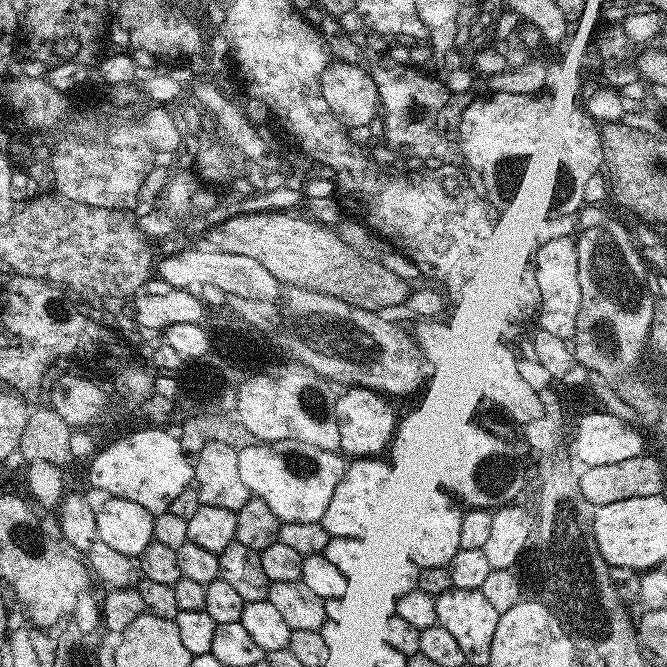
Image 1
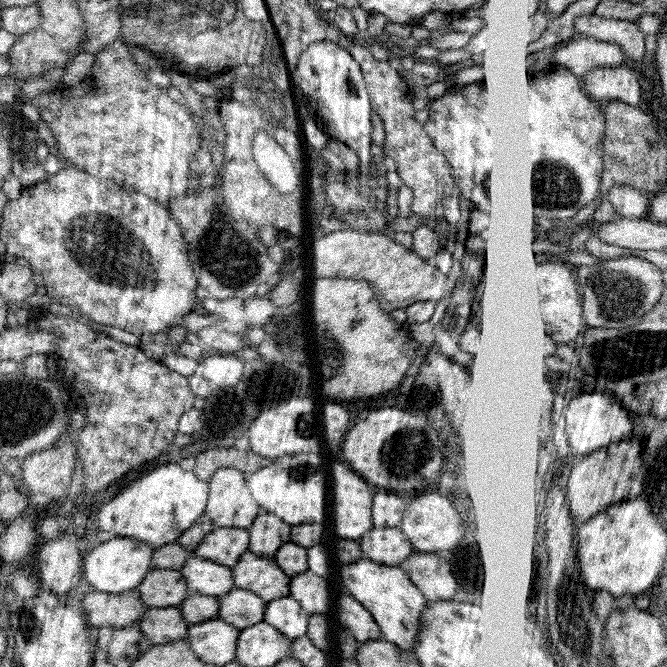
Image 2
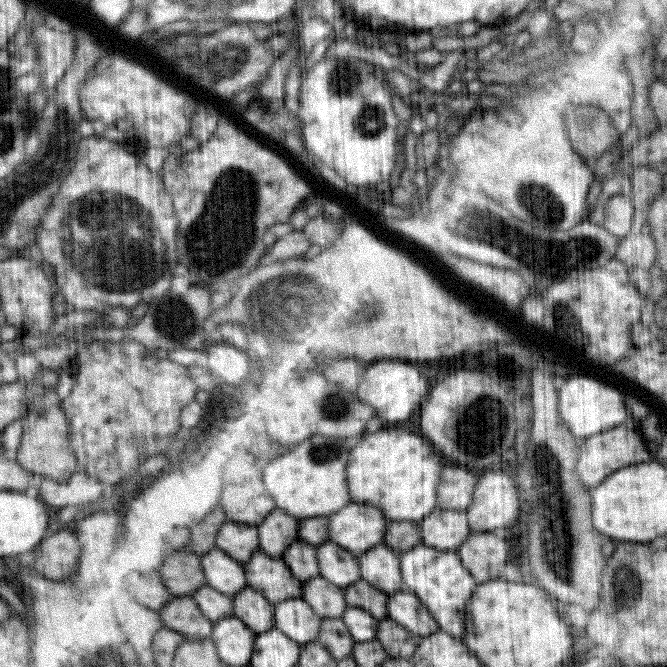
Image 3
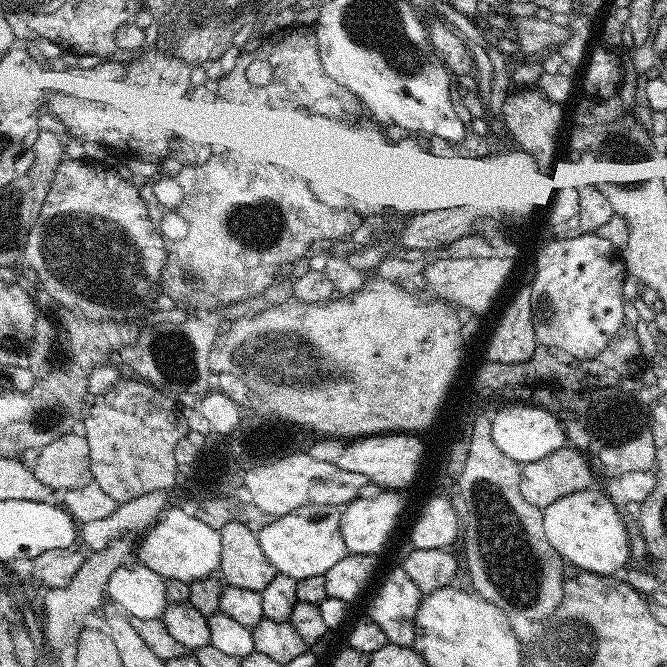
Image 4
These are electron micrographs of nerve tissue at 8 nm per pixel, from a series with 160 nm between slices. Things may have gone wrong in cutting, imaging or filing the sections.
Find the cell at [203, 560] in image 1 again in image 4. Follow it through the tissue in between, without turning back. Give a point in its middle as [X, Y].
[233, 638]

